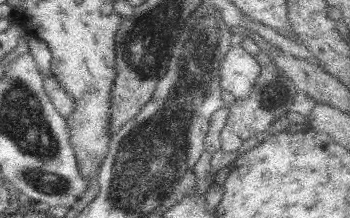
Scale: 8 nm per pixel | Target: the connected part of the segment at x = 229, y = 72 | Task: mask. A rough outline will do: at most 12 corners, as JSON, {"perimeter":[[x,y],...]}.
{"perimeter":[[232,46],[219,71],[222,90],[247,98],[260,66]]}

